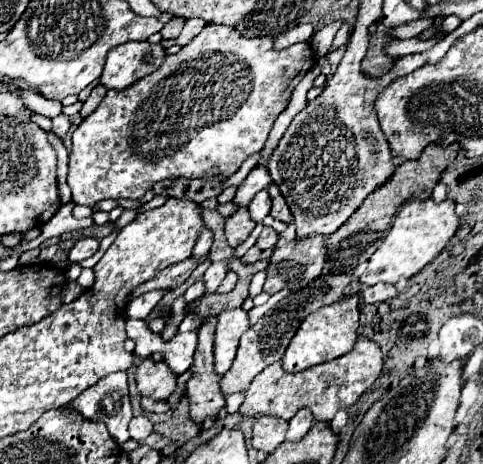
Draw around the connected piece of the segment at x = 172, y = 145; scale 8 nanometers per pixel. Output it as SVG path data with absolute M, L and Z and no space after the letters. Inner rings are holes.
M208 24L190 44L186 44L178 54L168 54L164 64L148 74L144 80L138 80L134 86L126 88L124 92L116 92L116 90L108 90L108 94L104 96L104 100L100 102L100 106L82 120L82 124L76 128L76 132L72 134L72 152L70 152L70 170L68 170L68 186L72 190L72 202L80 204L80 206L94 206L100 200L106 198L130 198L130 200L138 200L142 198L148 190L154 188L156 182L160 180L170 180L170 178L220 178L226 180L230 178L240 164L260 152L264 148L264 142L272 130L274 120L286 110L292 90L296 88L298 80L316 64L314 52L310 48L308 42L302 44L294 44L286 50L276 52L272 48L272 40L270 38L244 38L240 32L236 32L234 26L216 26L216 24Z

